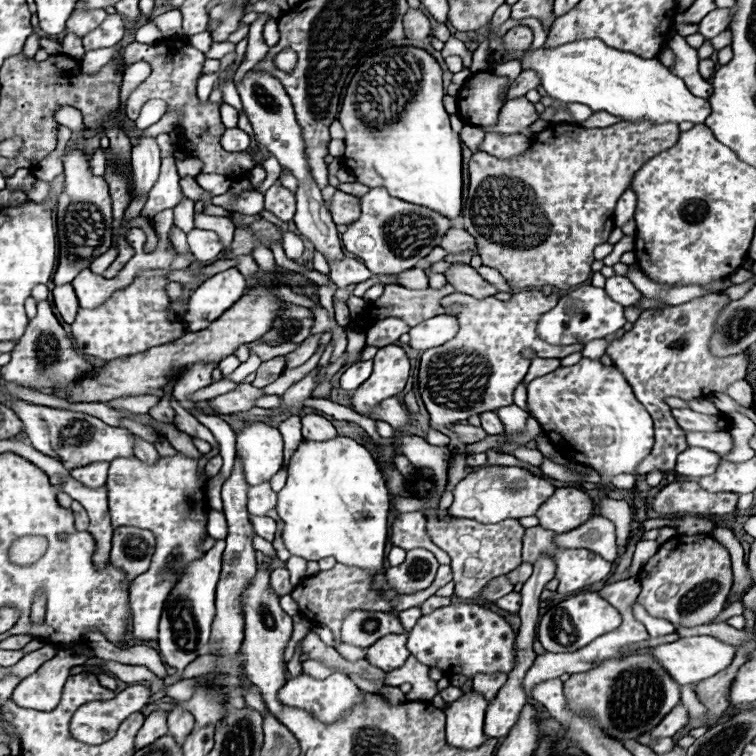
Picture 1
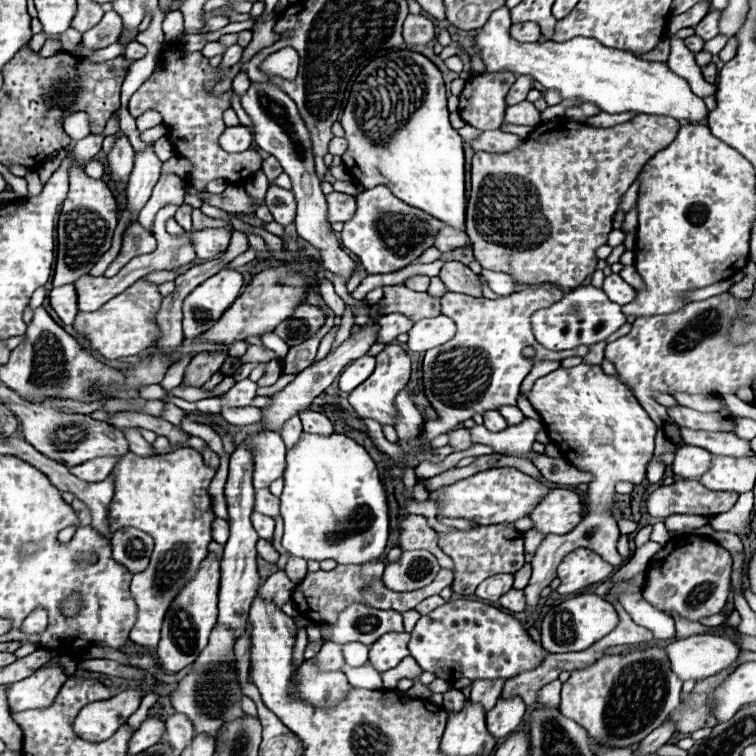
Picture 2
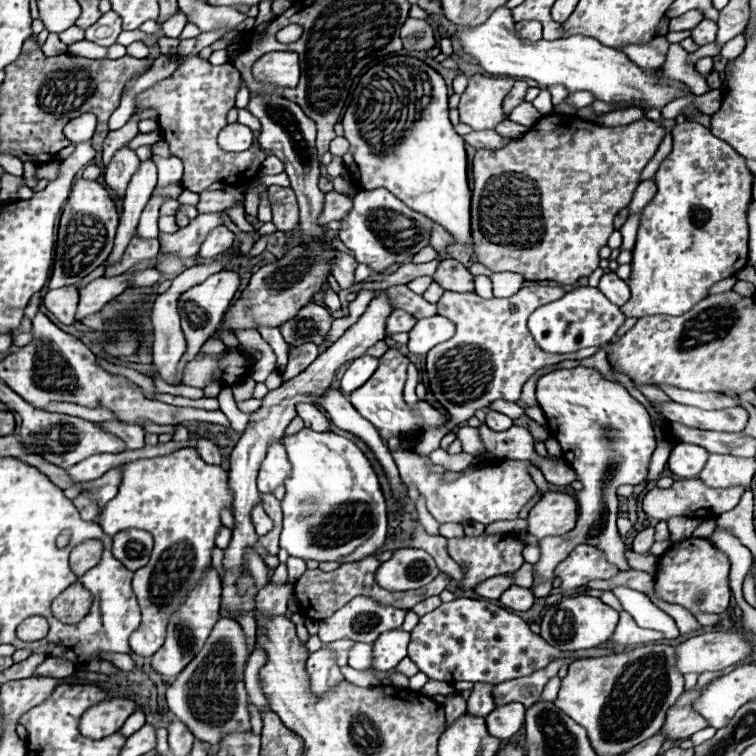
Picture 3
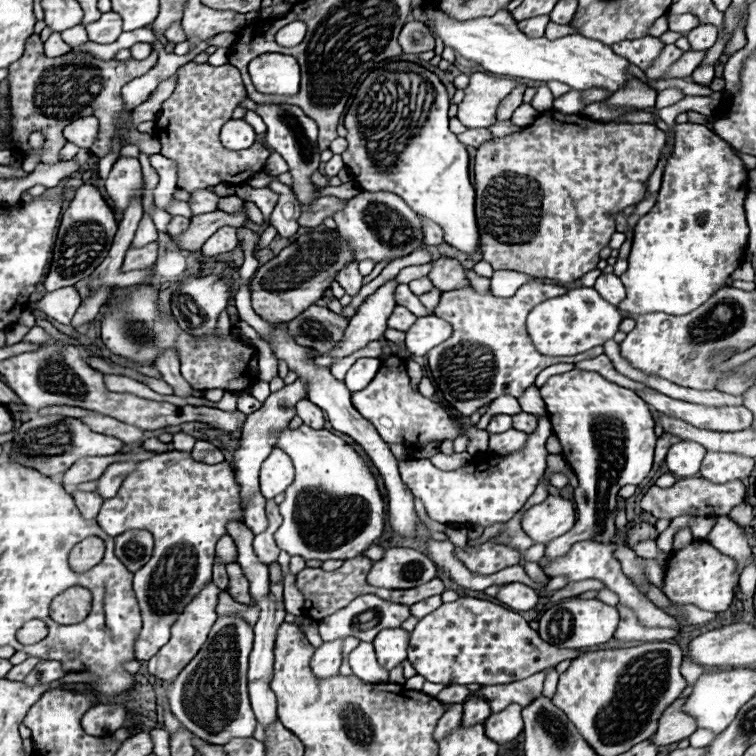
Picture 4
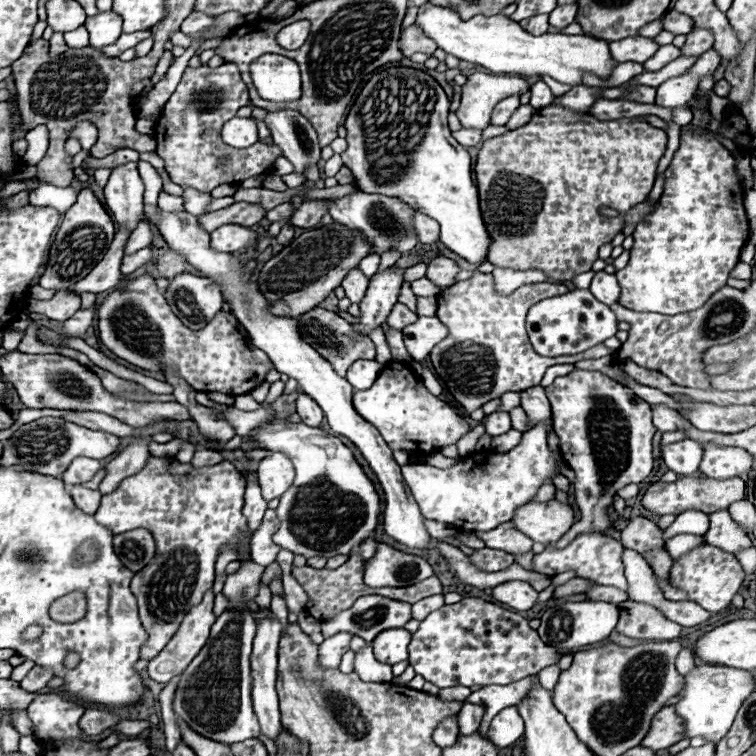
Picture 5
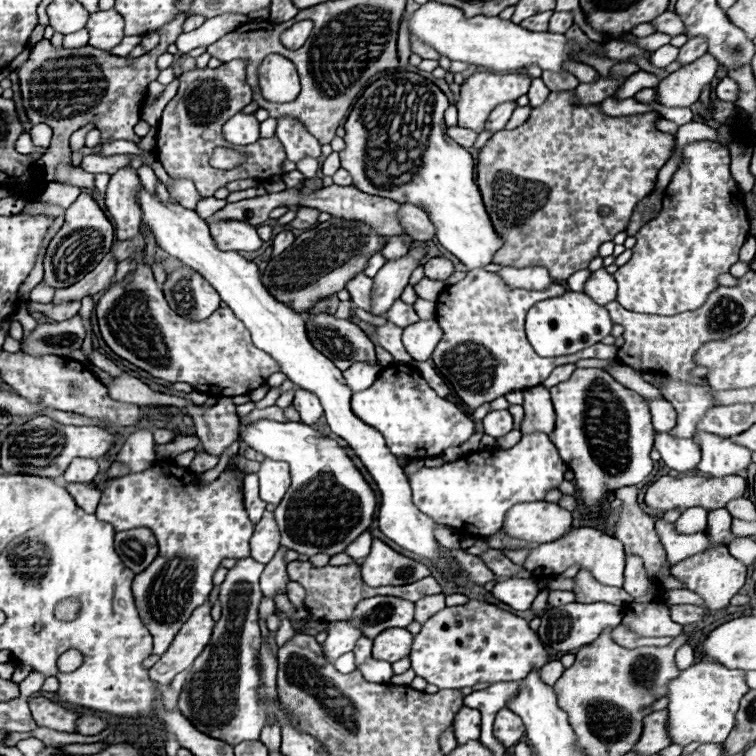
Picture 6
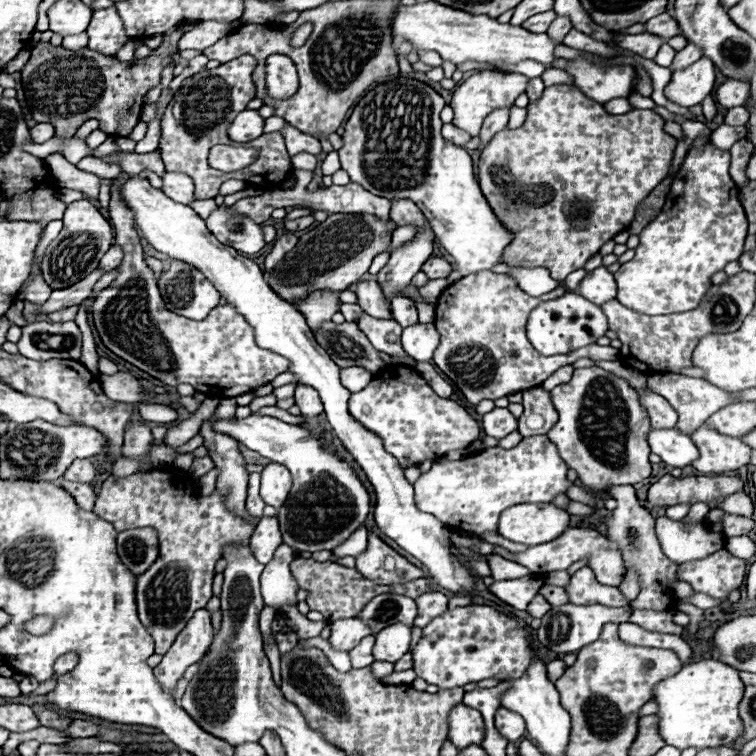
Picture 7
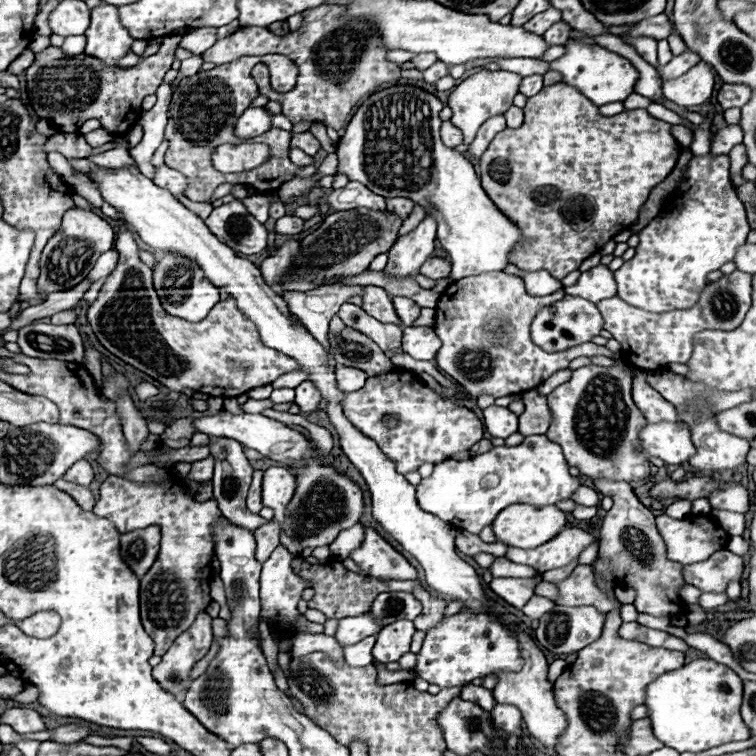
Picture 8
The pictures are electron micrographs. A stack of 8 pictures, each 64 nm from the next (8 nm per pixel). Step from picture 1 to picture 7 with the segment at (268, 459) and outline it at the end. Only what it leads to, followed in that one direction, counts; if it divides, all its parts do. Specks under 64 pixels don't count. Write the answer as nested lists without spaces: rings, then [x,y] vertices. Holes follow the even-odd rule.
[[[276,462],[264,466],[260,496],[266,504],[280,510],[290,494],[290,488],[292,488],[292,476],[290,476],[288,468],[284,468],[282,464],[276,464]]]

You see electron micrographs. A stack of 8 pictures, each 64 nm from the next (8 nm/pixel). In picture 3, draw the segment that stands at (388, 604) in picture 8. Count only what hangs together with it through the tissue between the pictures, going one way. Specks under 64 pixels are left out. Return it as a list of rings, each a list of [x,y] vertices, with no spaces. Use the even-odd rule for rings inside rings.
[[[356,596],[352,602],[348,602],[344,608],[336,610],[330,618],[322,620],[320,622],[320,630],[318,630],[318,636],[324,644],[328,642],[334,642],[334,640],[340,640],[340,638],[350,638],[354,642],[366,642],[366,644],[372,644],[382,632],[386,630],[396,630],[402,626],[404,622],[404,616],[406,616],[406,610],[402,608],[396,608],[396,606],[382,606],[378,604],[376,600],[368,598],[368,596]]]

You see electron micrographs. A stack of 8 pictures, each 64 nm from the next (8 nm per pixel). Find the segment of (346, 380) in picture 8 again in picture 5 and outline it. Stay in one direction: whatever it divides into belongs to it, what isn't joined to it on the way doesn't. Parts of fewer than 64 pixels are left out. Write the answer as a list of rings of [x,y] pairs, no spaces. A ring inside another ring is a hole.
[[[356,360],[356,364],[352,364],[352,368],[348,368],[346,372],[346,380],[352,384],[354,390],[366,390],[374,384],[380,370],[382,364],[378,364],[376,360]]]

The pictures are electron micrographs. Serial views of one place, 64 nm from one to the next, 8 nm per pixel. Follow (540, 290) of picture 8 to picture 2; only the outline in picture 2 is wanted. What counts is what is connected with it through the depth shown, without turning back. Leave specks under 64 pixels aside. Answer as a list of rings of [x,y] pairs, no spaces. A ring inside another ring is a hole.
[[[484,270],[484,272],[482,272],[482,276],[488,280],[490,288],[492,288],[498,296],[510,296],[510,294],[512,294],[512,292],[516,292],[516,288],[518,288],[518,282],[516,282],[512,276],[504,274],[504,272]]]

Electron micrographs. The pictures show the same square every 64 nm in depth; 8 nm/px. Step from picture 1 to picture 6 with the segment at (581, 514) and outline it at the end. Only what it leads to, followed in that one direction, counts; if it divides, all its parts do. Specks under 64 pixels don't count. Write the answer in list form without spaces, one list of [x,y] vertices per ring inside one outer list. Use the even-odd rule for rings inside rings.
[[[524,502],[508,510],[504,532],[512,538],[544,544],[558,540],[570,530],[572,514],[552,502]]]

